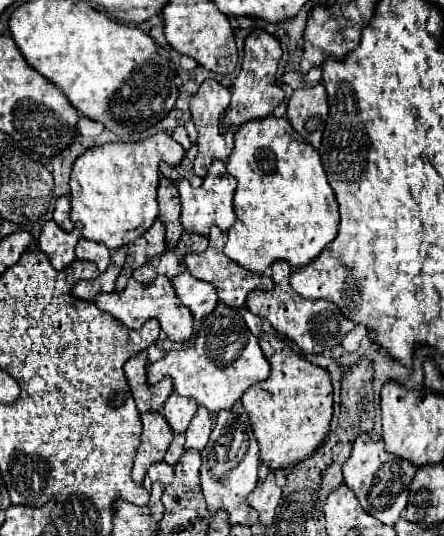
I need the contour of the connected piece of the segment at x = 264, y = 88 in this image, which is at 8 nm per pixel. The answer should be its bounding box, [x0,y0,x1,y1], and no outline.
[221,29,285,129]

